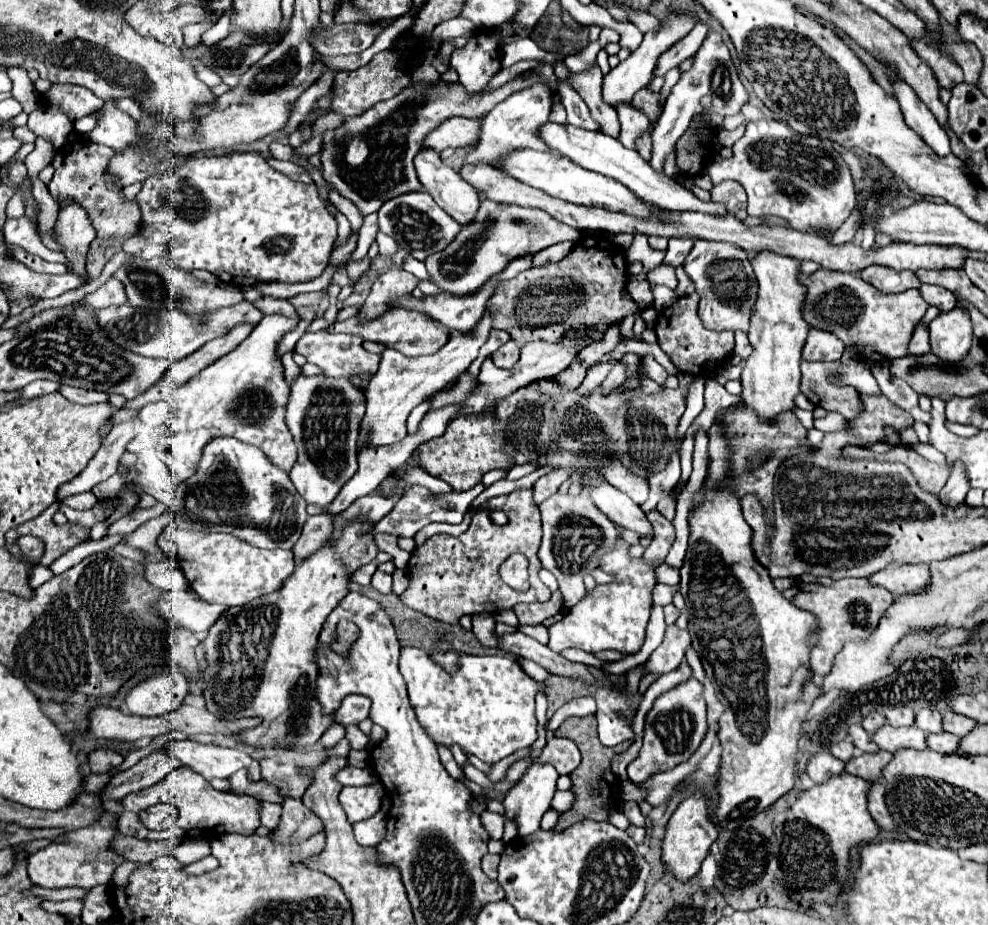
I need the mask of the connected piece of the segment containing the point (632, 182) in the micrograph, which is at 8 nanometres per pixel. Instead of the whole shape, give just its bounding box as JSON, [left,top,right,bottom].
[540,123,728,217]

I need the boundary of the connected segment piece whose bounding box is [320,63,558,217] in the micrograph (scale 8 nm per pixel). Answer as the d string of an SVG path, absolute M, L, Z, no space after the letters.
M548 63L536 67L534 71L518 75L492 93L478 93L476 97L468 97L462 85L446 85L444 81L438 85L412 85L396 97L376 103L372 109L358 117L344 117L340 127L324 131L320 151L322 175L334 187L334 191L358 207L362 217L376 213L384 201L398 197L400 193L422 191L422 183L416 177L412 161L420 149L420 141L432 129L456 115L476 119L514 91L526 89L536 81L548 81L548 85L552 85L552 93L558 91L558 77L554 75L554 67Z

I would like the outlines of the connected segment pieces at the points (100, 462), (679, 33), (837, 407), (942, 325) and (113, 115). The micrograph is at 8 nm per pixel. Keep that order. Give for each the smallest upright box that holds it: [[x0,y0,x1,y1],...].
[[56,417,140,503],[602,11,696,105],[800,361,860,421],[930,309,972,363],[92,99,140,149]]

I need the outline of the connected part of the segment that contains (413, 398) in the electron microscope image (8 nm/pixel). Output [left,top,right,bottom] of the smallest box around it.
[358,311,492,451]

